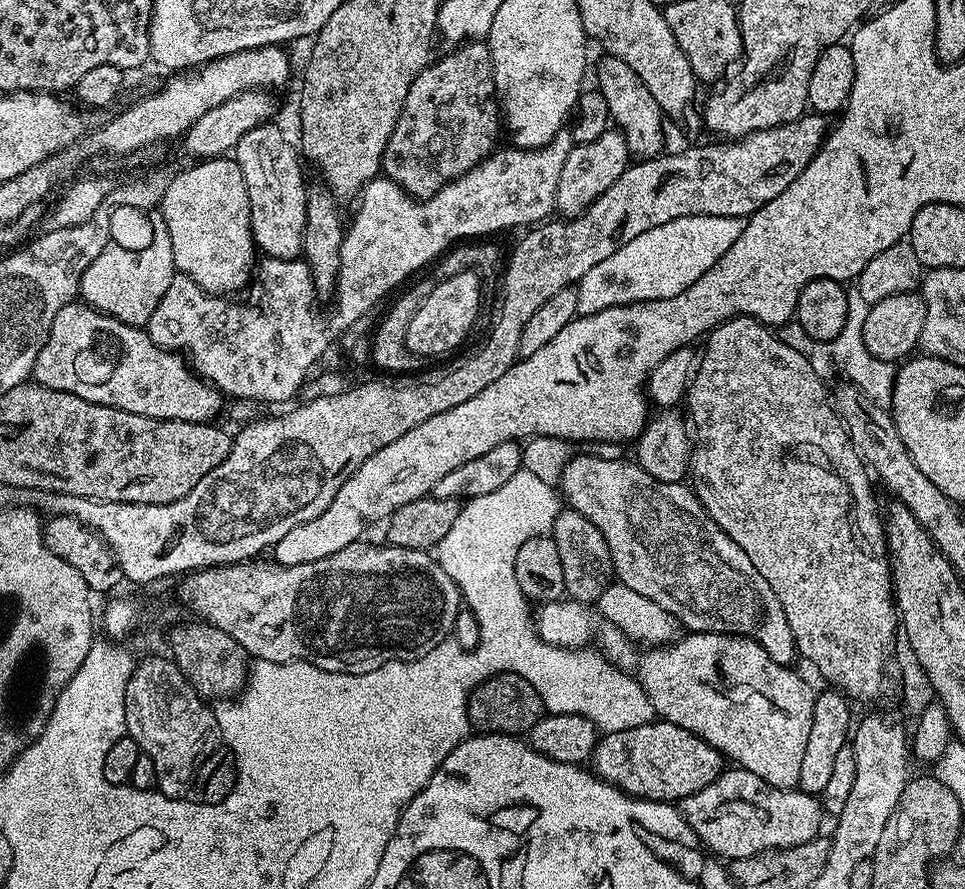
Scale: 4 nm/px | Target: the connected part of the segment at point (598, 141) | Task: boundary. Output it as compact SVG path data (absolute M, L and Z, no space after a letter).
M619 130L606 131L602 138L594 138L594 142L573 146L566 163L562 165L562 174L558 174L555 211L564 218L581 216L603 192L610 190L610 186L618 182L629 163L630 153L626 138Z

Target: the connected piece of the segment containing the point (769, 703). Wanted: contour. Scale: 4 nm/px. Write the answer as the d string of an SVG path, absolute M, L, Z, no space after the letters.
M604 624L599 630L601 651L608 657L617 668L634 670L637 682L642 686L644 693L648 695L648 701L652 704L652 711L659 719L684 727L692 731L698 738L704 739L706 743L714 747L727 758L733 765L744 768L758 778L768 782L770 786L795 789L800 783L798 774L802 770L802 754L806 750L806 738L810 738L810 726L812 725L812 711L817 693L795 672L795 667L787 664L779 664L774 658L766 658L766 694L756 692L738 692L746 694L748 708L742 712L736 710L722 710L722 700L714 694L706 694L704 698L686 698L684 692L684 643L677 639L671 644L663 646L652 646L639 656L637 645L629 640L621 628L615 625Z

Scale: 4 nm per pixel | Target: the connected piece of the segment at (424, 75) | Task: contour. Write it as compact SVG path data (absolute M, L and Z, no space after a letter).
M465 42L453 47L441 60L433 59L414 78L406 94L406 102L398 114L394 134L390 134L384 151L383 175L400 185L409 196L427 198L443 188L449 180L457 180L475 164L492 155L496 139L502 132L502 109L498 103L492 55L484 42Z

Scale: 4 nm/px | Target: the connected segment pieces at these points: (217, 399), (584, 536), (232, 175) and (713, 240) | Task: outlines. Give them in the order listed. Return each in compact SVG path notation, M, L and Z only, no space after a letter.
M73 302L58 310L50 334L36 359L34 380L55 392L69 392L78 398L86 398L86 402L105 404L155 420L185 420L206 424L215 421L215 416L224 408L225 397L220 389L197 375L181 353L159 348L143 327L123 324L120 317L97 312L83 302Z
M562 510L554 522L550 533L552 541L558 546L562 557L562 578L566 578L565 593L580 604L595 605L613 579L612 555L602 530L582 514L571 510Z
M227 155L218 156L211 160L201 160L193 163L193 168L188 168L185 172L180 172L177 176L173 175L168 182L168 189L162 201L162 215L166 222L166 230L170 234L170 242L172 243L172 253L174 254L174 262L176 263L177 273L194 278L194 282L206 292L213 294L232 294L228 292L236 292L239 288L244 288L248 284L248 279L253 279L254 269L258 264L258 249L256 239L252 237L252 227L250 226L250 198L246 198L246 182L242 182L242 170L238 166L238 162L234 158Z
M687 215L686 218L676 218L672 222L654 226L654 230L646 230L638 234L638 238L630 238L626 246L614 250L610 258L598 262L586 270L586 274L575 285L578 294L577 313L581 316L598 314L598 310L606 310L619 304L642 304L662 298L676 297L683 290L694 284L741 237L747 219L743 216L722 215Z

